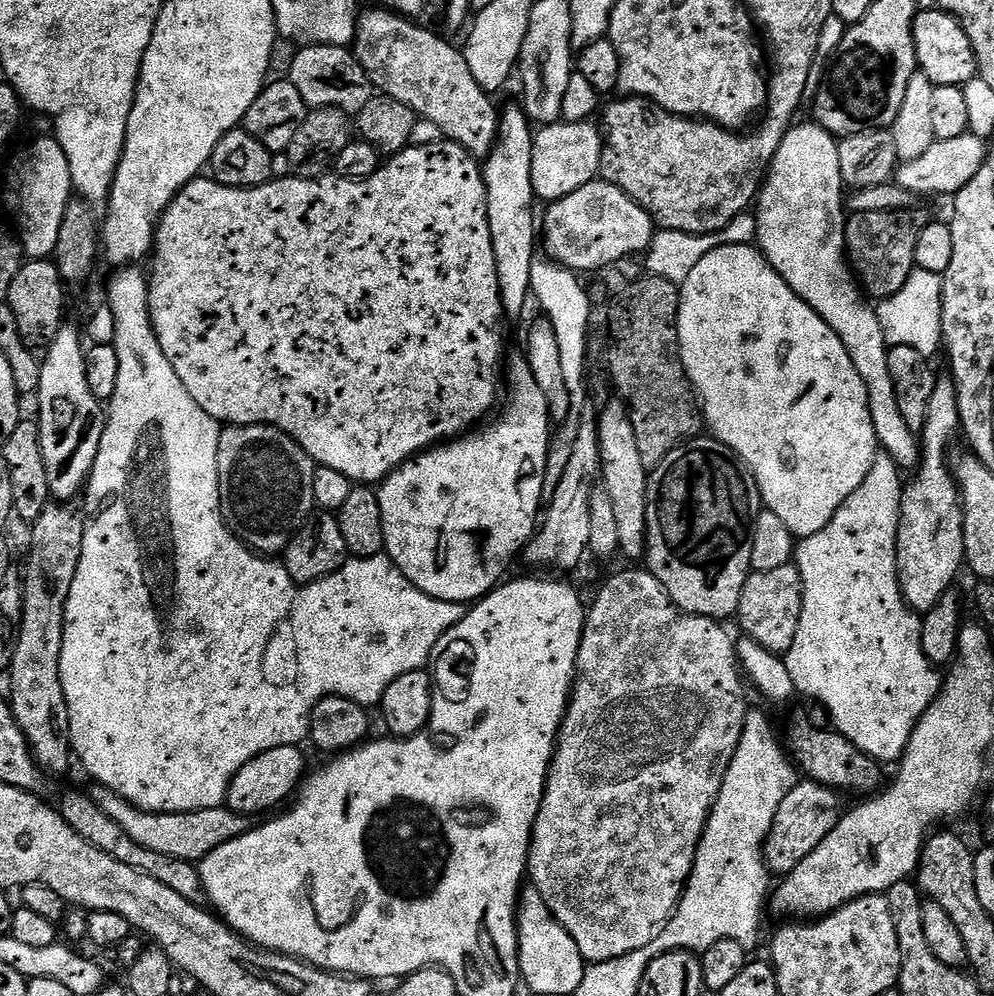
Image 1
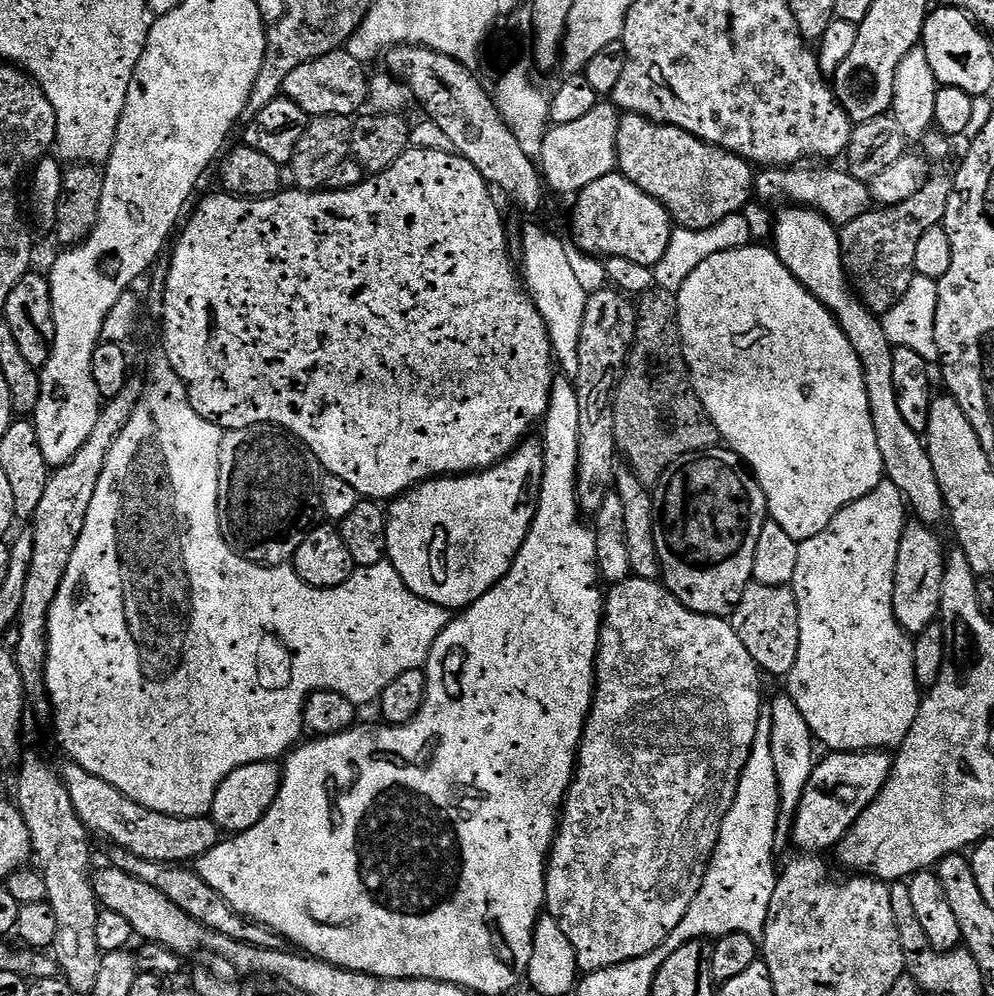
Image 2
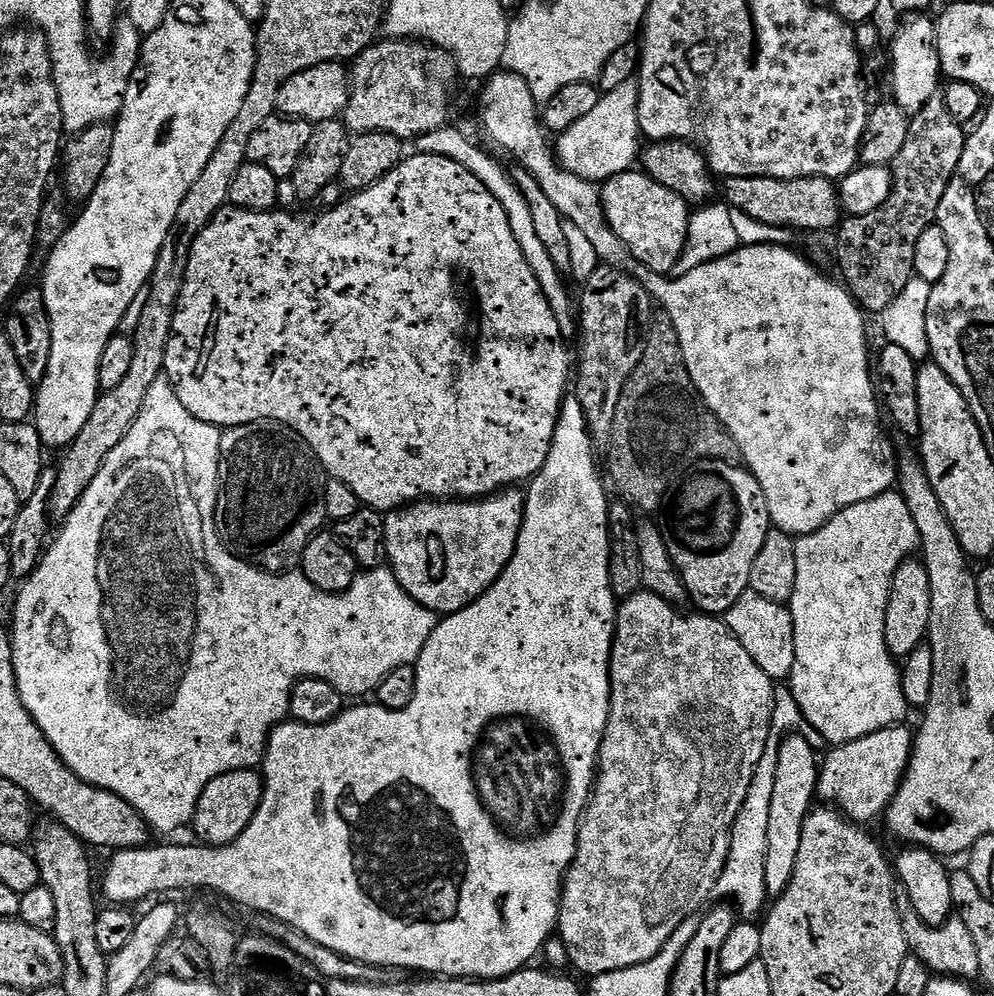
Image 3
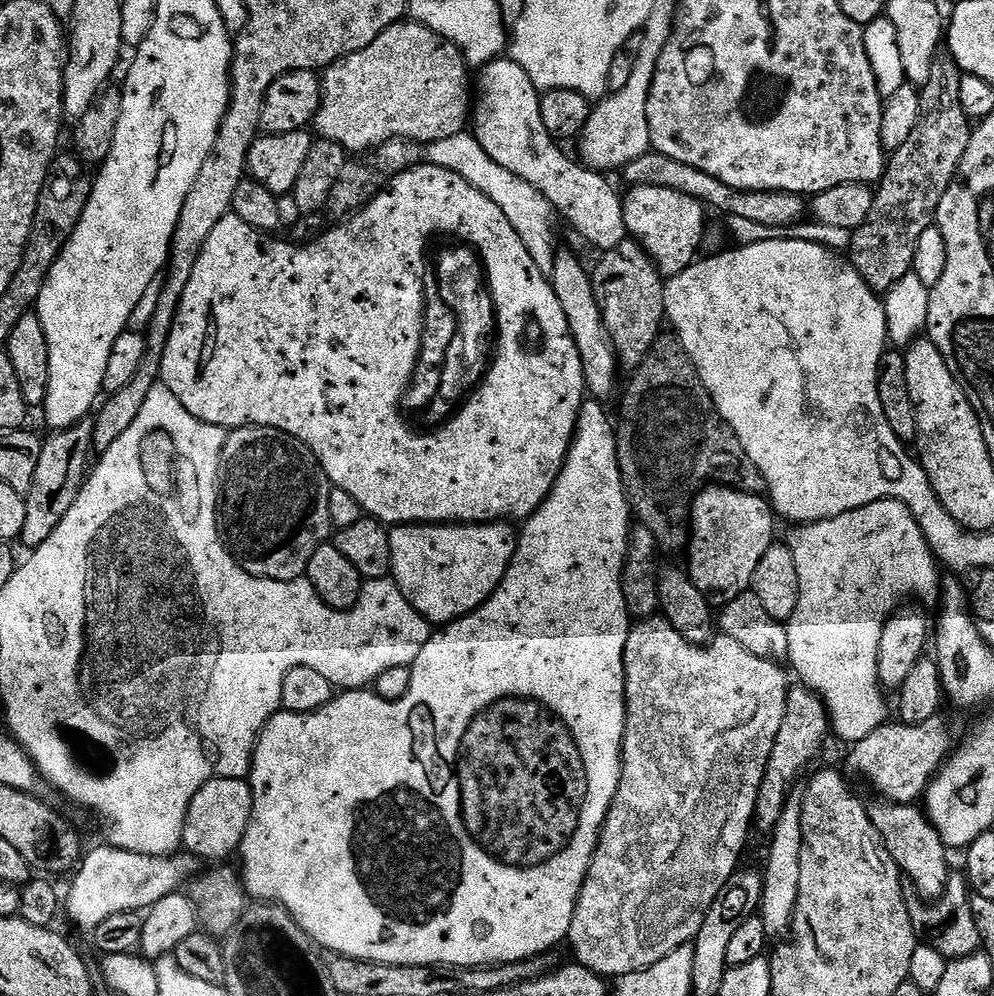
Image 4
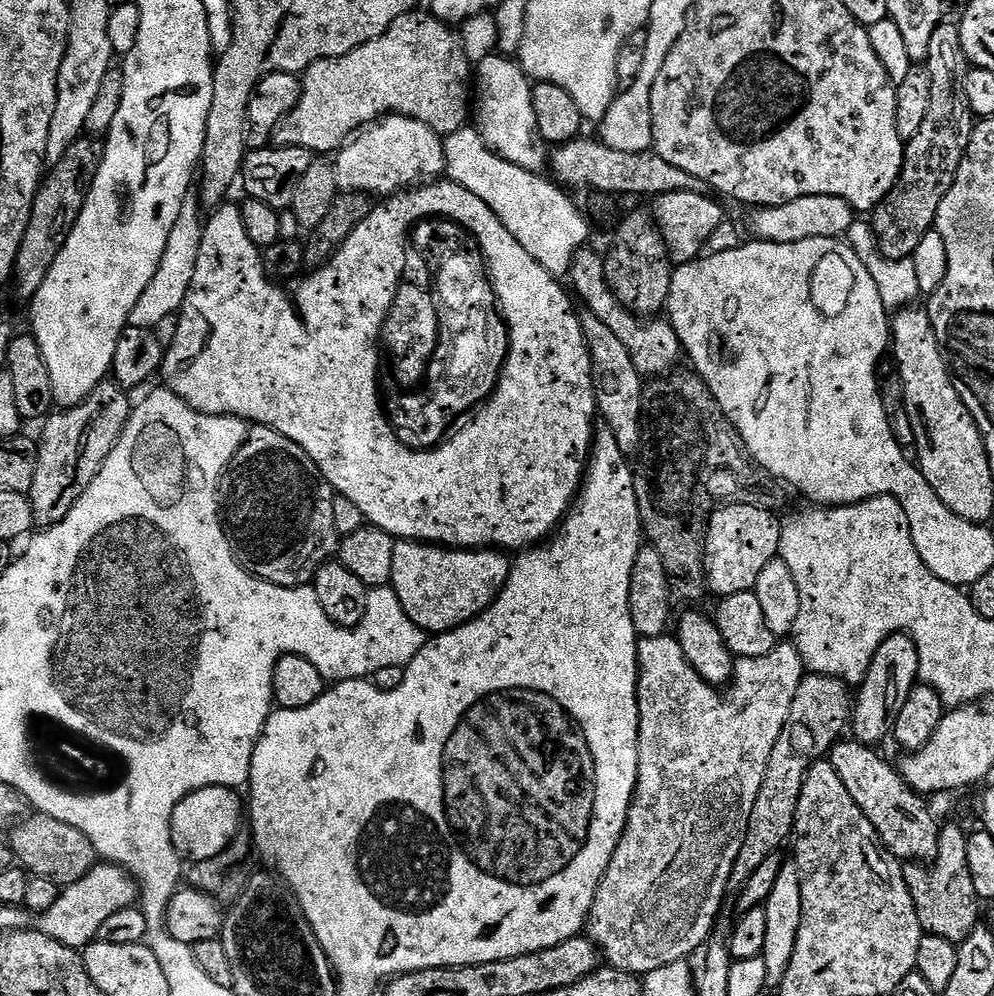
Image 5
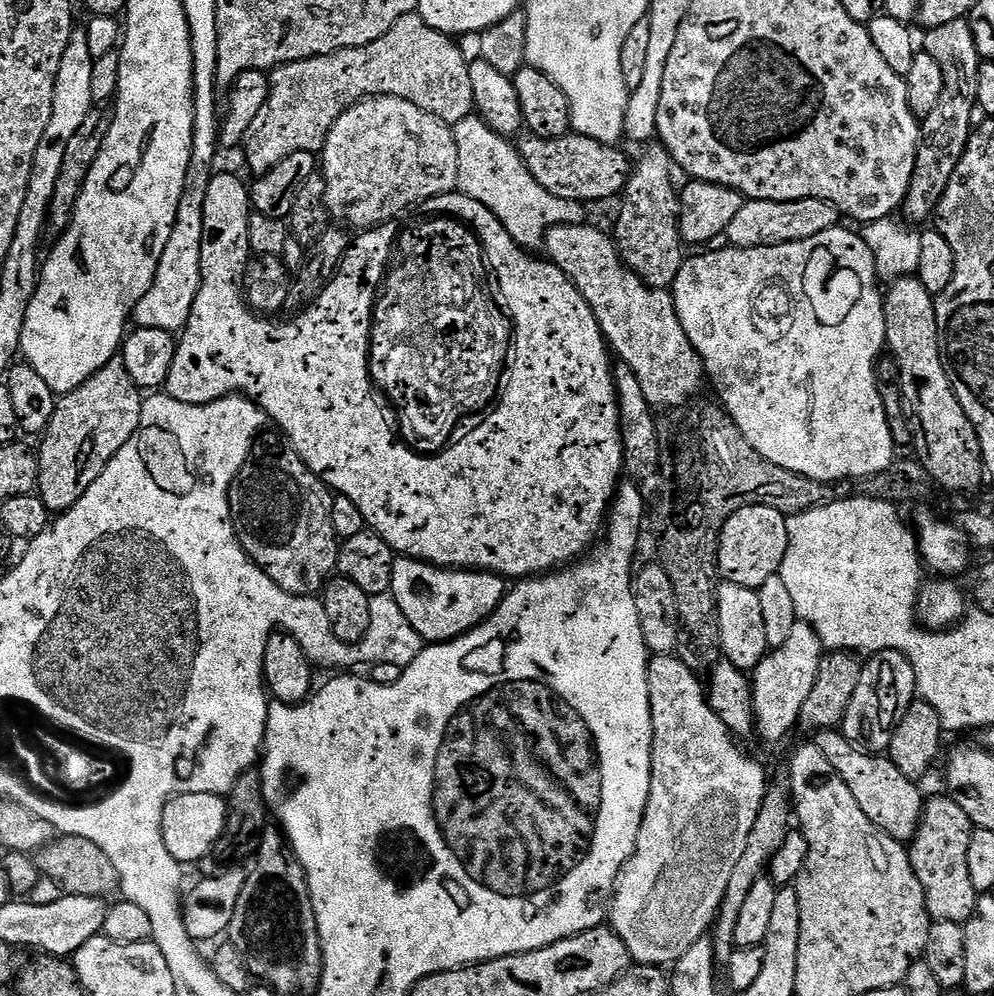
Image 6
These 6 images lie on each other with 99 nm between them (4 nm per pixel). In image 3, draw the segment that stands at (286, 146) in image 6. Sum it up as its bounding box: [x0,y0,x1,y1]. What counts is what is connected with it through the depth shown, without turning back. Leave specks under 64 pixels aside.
[342,38,458,142]

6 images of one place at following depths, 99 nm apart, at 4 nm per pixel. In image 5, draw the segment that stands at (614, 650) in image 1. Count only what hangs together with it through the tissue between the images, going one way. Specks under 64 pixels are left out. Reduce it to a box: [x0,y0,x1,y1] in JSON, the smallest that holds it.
[586,635,806,977]

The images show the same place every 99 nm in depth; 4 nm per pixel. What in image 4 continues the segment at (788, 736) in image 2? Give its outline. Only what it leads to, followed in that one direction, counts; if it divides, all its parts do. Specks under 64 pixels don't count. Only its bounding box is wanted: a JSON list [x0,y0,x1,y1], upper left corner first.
[759,790,803,942]

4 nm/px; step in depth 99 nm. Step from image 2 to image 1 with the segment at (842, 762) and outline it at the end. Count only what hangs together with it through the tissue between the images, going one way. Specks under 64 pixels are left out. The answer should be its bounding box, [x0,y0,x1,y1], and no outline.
[762,778,842,878]

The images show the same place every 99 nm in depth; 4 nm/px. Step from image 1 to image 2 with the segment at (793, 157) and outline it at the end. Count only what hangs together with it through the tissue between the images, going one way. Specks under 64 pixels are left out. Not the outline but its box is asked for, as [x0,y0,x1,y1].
[772,206,945,526]

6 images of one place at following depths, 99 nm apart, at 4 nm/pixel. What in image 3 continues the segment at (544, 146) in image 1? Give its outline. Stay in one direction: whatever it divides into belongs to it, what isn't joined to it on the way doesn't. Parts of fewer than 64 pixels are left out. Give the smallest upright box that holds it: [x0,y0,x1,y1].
[554,79,642,182]

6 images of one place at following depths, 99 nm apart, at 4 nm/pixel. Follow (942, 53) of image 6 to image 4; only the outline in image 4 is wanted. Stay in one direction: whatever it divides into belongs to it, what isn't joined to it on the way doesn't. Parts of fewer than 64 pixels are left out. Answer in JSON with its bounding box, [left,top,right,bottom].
[846,54,974,294]

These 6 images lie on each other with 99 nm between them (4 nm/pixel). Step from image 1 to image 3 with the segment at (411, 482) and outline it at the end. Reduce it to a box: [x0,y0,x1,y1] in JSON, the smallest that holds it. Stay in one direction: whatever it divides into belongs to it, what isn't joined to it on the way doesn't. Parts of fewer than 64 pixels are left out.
[387,490,525,614]

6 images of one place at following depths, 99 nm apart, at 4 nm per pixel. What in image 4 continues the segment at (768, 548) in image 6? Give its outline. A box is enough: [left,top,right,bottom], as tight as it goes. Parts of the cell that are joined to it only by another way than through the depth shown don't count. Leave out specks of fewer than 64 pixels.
[686,486,777,606]

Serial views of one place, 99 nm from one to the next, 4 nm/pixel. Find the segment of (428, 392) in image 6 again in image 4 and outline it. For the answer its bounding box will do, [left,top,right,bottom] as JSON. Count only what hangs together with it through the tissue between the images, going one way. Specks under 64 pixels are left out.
[426,244,496,426]

